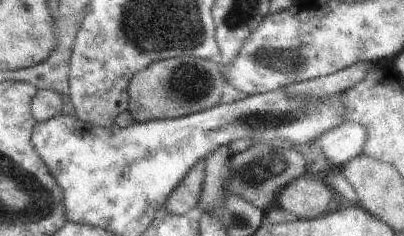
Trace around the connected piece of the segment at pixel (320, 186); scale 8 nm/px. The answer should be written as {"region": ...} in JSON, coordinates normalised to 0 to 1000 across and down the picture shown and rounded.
{"region":[[[745,746],[700,797],[691,831],[691,873],[740,924],[800,915],[819,856],[819,805],[807,771]]]}

